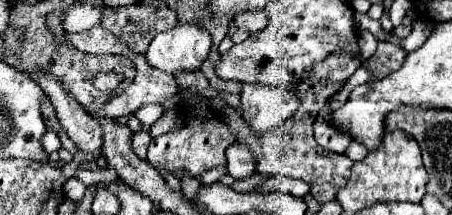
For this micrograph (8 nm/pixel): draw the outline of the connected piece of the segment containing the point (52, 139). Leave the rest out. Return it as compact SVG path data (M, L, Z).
M50 129L50 131L46 131L46 135L42 137L42 145L44 145L44 149L46 149L48 153L52 153L52 151L58 151L58 149L60 149L60 139L58 139L58 135Z

